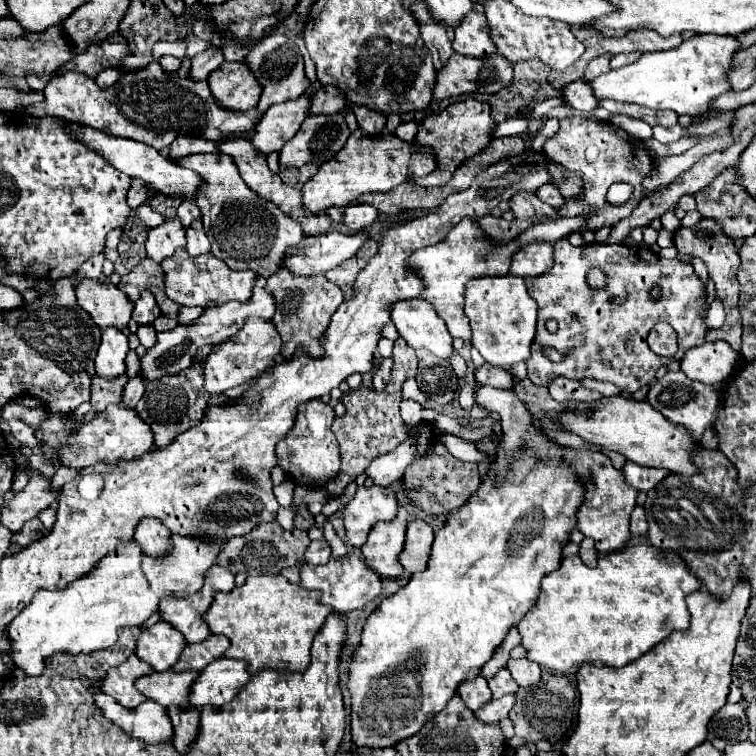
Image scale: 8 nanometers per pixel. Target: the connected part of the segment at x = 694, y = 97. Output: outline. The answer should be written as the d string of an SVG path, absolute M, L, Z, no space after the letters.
M701 34L685 40L679 48L651 54L647 52L629 66L611 70L585 82L591 86L597 100L611 98L617 102L631 102L655 110L673 110L677 114L707 116L711 100L715 100L723 92L729 92L725 76L737 48L739 44L731 36Z

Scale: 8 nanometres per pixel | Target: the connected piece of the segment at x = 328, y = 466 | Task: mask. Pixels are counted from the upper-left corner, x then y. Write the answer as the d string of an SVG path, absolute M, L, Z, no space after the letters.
M319 398L309 400L305 404L297 406L297 418L295 426L287 432L287 436L275 446L277 454L277 466L283 468L287 476L291 476L301 486L325 486L329 478L339 472L339 448L337 440L331 432L331 422L335 418L335 412L329 404L321 402Z

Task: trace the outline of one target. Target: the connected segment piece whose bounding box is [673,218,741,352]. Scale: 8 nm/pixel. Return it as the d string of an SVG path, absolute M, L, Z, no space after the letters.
M701 220L697 226L693 228L679 228L675 234L673 234L673 240L675 240L675 248L677 252L691 252L693 256L699 256L703 258L703 262L707 264L707 270L709 270L709 276L711 280L715 282L715 290L717 294L721 296L723 300L723 306L725 306L725 314L727 314L727 320L725 324L719 328L719 330L711 330L707 340L709 342L715 342L715 340L725 340L727 344L731 344L733 350L741 352L741 314L739 314L739 282L737 282L737 268L739 268L739 250L735 248L733 240L723 236L723 230L719 228L719 224L713 224L713 220Z

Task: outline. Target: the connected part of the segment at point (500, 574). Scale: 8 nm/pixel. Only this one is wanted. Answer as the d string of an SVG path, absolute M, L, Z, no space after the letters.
M479 386L477 390L477 404L497 412L501 416L501 426L503 426L503 442L497 448L497 458L493 460L493 464L489 466L489 474L487 478L481 482L479 490L471 496L471 500L467 500L467 504L455 512L451 512L447 516L447 524L445 528L441 528L435 534L435 542L431 548L431 556L427 562L427 570L413 574L409 578L409 582L395 592L393 596L387 596L379 608L367 618L363 634L361 634L361 646L357 648L357 654L349 666L349 692L351 692L351 700L353 700L353 712L351 712L351 738L353 744L363 748L387 748L393 746L395 742L413 736L415 732L419 732L419 728L423 728L423 724L427 720L431 720L439 710L443 710L447 706L447 702L455 696L455 686L459 686L465 680L473 680L479 672L481 666L493 656L495 648L503 642L503 636L509 632L509 628L517 622L523 620L523 616L535 606L537 598L539 598L539 584L541 578L553 570L559 568L561 564L561 548L565 542L569 542L569 530L575 528L575 508L579 508L579 500L583 500L583 486L577 484L577 476L573 476L575 472L571 472L571 468L567 468L567 464L563 464L563 460L559 458L559 452L563 452L563 448L555 442L551 442L547 436L535 432L533 424L531 424L531 414L529 410L521 404L521 400L517 398L517 394L513 390L497 390L491 386Z

